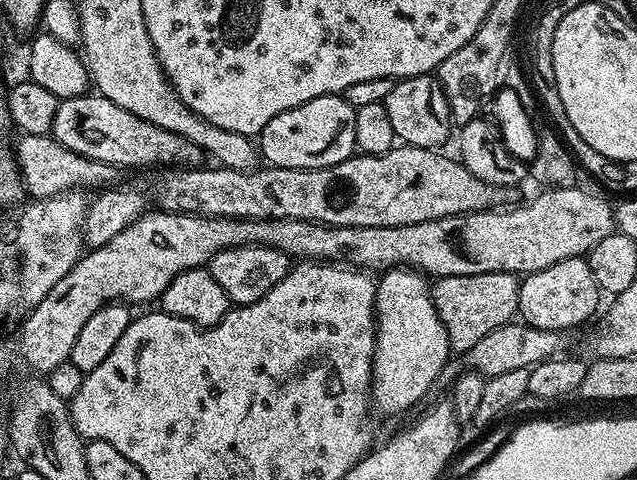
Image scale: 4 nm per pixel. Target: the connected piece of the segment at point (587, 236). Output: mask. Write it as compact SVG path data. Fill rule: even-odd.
M581 187L569 189L547 188L538 191L531 201L523 205L517 203L509 207L495 207L475 213L457 213L455 217L441 217L435 221L412 223L404 227L344 227L317 225L311 221L290 219L228 219L227 217L200 217L196 213L168 213L147 211L137 217L120 235L108 239L108 243L83 252L78 262L40 299L40 303L25 314L26 322L18 329L18 353L35 369L35 374L48 375L60 363L70 360L72 343L80 335L80 327L92 319L100 306L107 303L135 303L134 301L154 301L180 275L180 271L201 269L222 249L241 245L267 245L291 259L304 261L333 261L345 263L367 271L385 271L399 267L417 269L431 278L452 275L484 275L485 273L512 273L525 275L544 271L560 259L586 257L600 239L608 239L616 231L615 206L609 205L598 193L589 193Z

